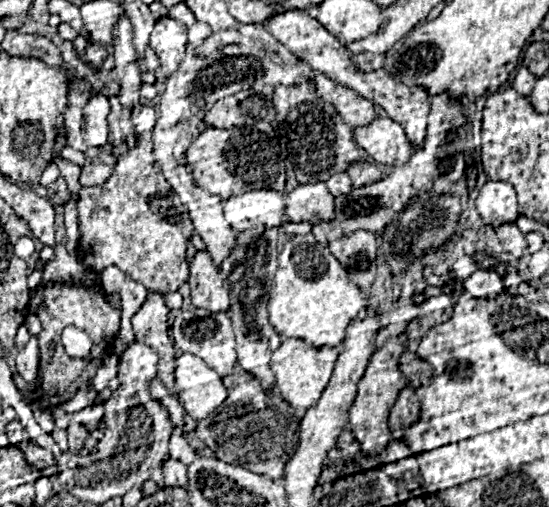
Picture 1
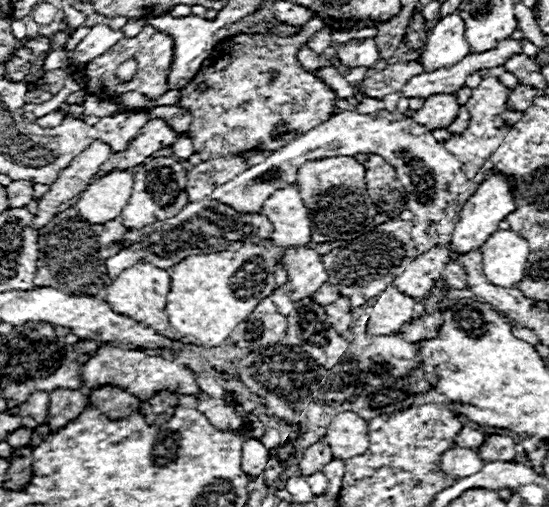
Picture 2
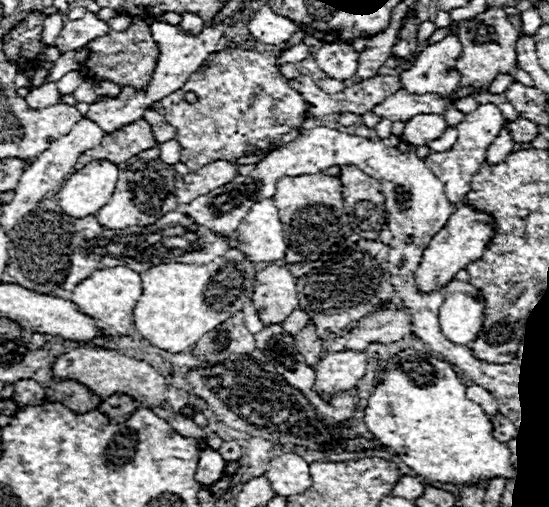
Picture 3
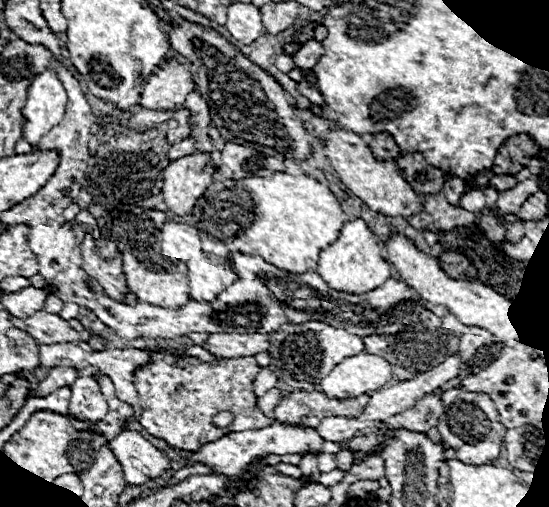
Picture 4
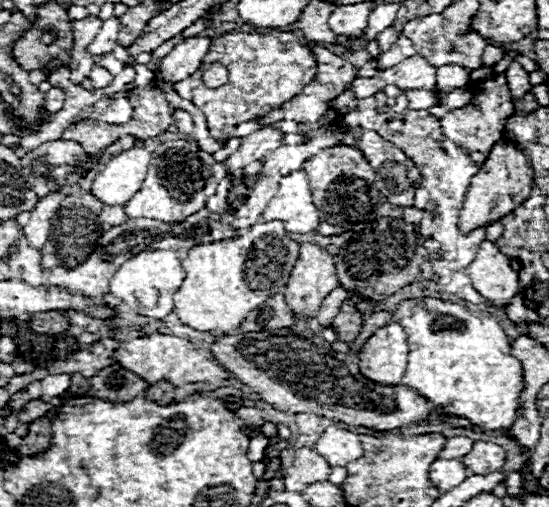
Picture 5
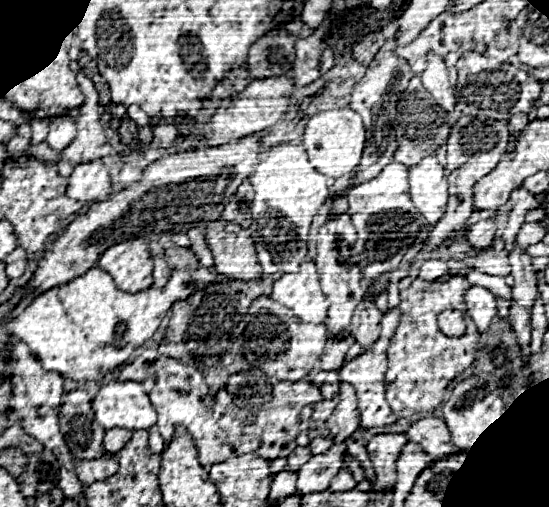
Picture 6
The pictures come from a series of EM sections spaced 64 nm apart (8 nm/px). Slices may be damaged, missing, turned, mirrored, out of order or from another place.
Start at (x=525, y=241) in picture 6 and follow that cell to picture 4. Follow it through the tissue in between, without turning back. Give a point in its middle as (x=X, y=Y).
(x=327, y=462)

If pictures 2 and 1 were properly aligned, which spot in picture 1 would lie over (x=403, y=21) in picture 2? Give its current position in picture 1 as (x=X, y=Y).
(x=70, y=68)

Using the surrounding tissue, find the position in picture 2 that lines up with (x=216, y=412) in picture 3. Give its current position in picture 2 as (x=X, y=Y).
(x=255, y=400)

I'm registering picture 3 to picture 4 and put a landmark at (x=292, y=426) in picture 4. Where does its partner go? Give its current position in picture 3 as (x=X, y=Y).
(x=127, y=114)

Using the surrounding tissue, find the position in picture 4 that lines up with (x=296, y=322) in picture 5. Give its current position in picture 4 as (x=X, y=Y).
(x=224, y=145)

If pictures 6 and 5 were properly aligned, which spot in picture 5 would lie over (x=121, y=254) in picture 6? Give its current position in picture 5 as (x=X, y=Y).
(x=379, y=372)

